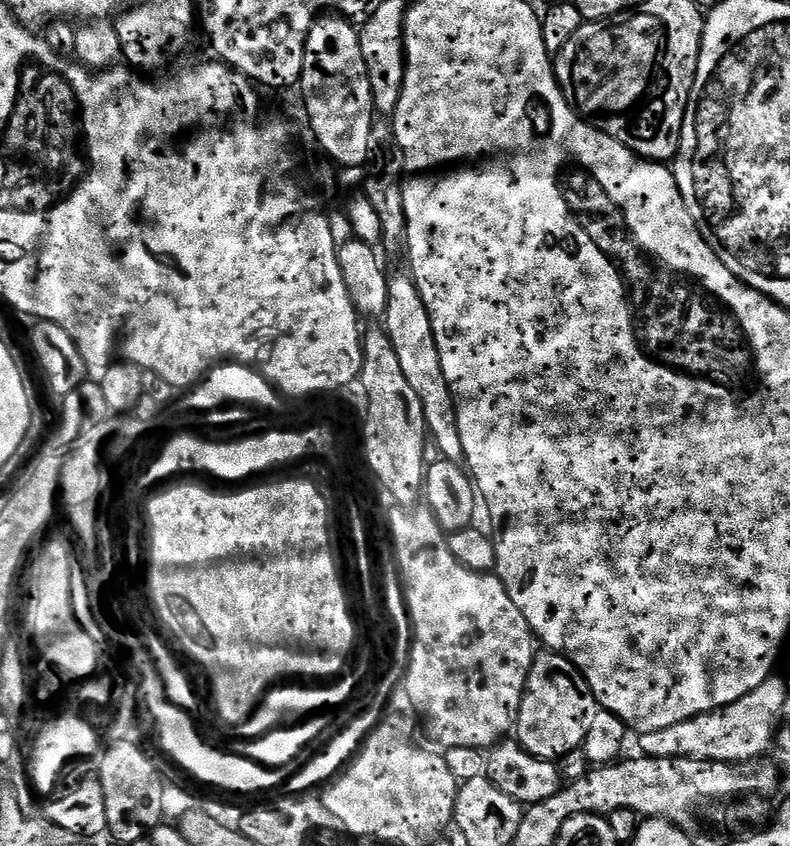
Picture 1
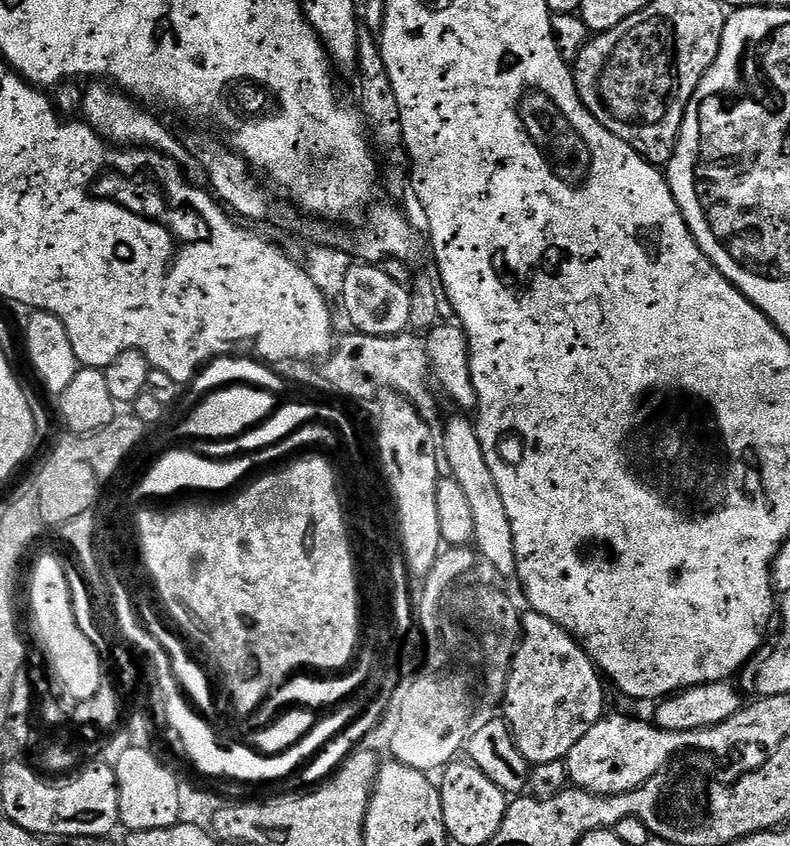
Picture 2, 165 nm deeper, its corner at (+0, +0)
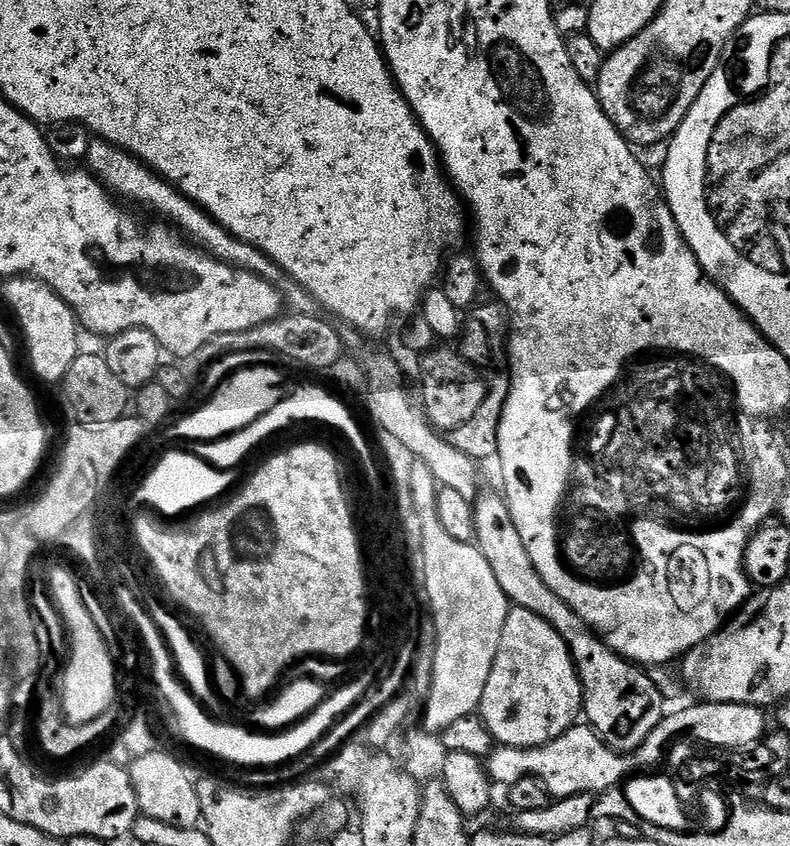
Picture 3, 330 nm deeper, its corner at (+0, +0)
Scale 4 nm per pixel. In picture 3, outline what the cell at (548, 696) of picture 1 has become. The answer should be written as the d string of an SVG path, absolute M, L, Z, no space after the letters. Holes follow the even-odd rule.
M513 607L478 709L493 741L505 748L537 748L569 732L583 711L584 687L568 643L538 614Z

